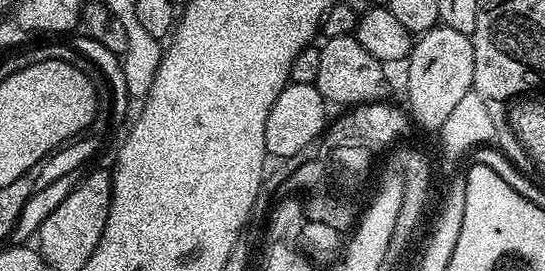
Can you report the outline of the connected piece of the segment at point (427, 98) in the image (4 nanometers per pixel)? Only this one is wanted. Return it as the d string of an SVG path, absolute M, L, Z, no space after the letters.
M437 25L421 35L413 45L413 54L410 56L406 68L406 90L408 92L408 112L411 119L426 130L441 131L441 128L452 114L453 108L460 104L464 96L471 93L475 76L475 52L473 39L462 32L457 32L448 26Z

